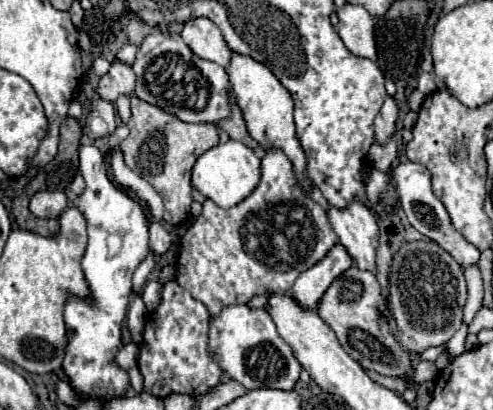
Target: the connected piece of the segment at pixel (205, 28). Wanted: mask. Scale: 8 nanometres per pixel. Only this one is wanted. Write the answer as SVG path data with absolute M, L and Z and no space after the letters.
M206 17L186 21L182 29L182 39L198 57L214 61L222 67L226 67L232 57L232 51L228 49L220 29Z

